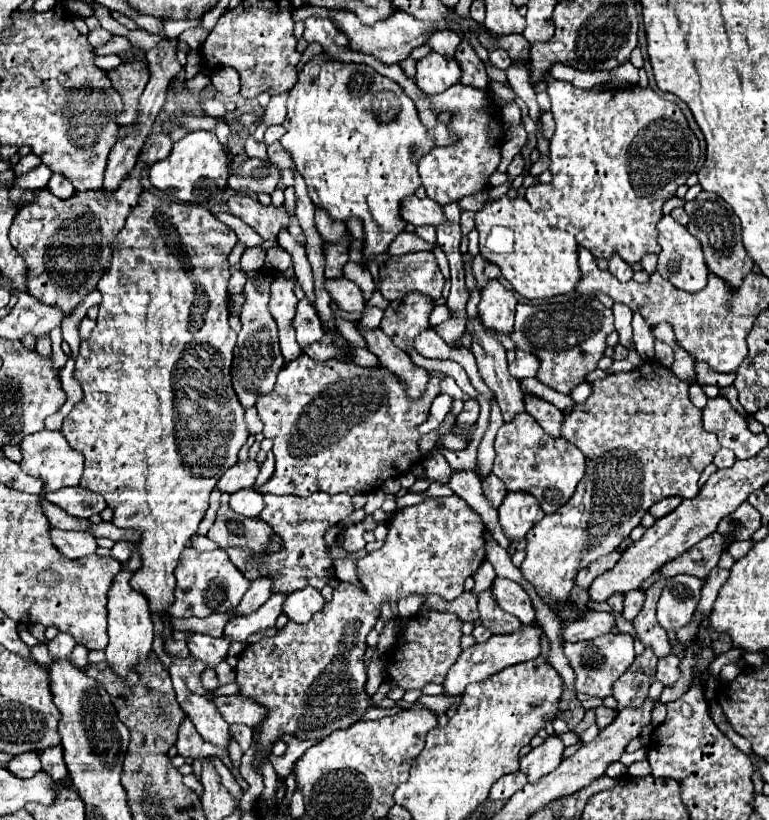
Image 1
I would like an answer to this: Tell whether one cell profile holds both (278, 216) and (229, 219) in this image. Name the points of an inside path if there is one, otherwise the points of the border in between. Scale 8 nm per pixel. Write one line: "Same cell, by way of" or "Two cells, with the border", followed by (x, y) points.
Two cells, with the border (231, 213), (233, 216), (241, 218), (245, 224), (251, 226), (264, 241), (277, 240)

